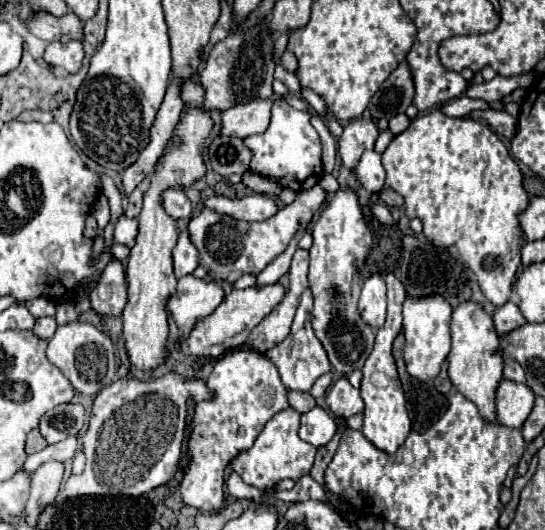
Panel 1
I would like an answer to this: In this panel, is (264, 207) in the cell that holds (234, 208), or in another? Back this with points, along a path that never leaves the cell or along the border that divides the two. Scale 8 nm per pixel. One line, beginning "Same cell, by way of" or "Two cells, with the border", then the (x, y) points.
Same cell, by way of (249, 202)

